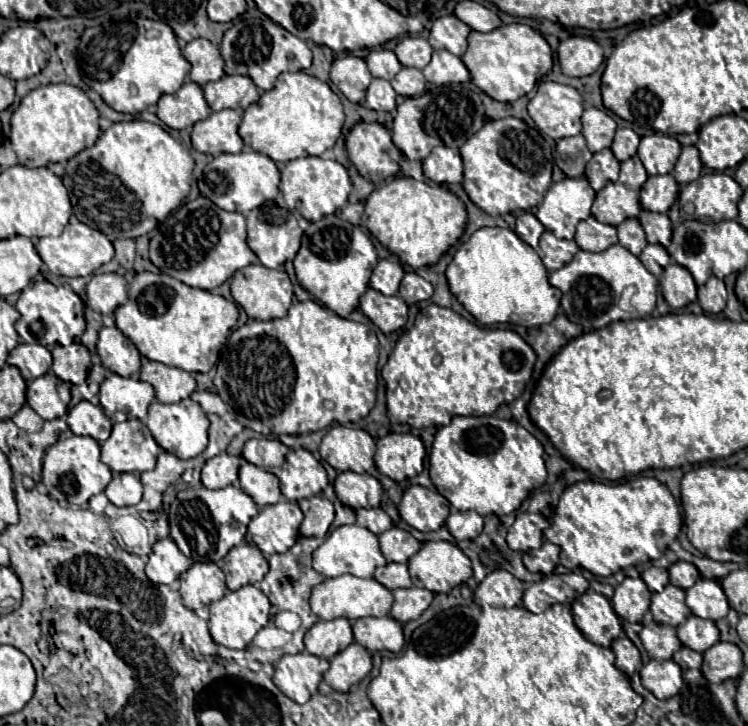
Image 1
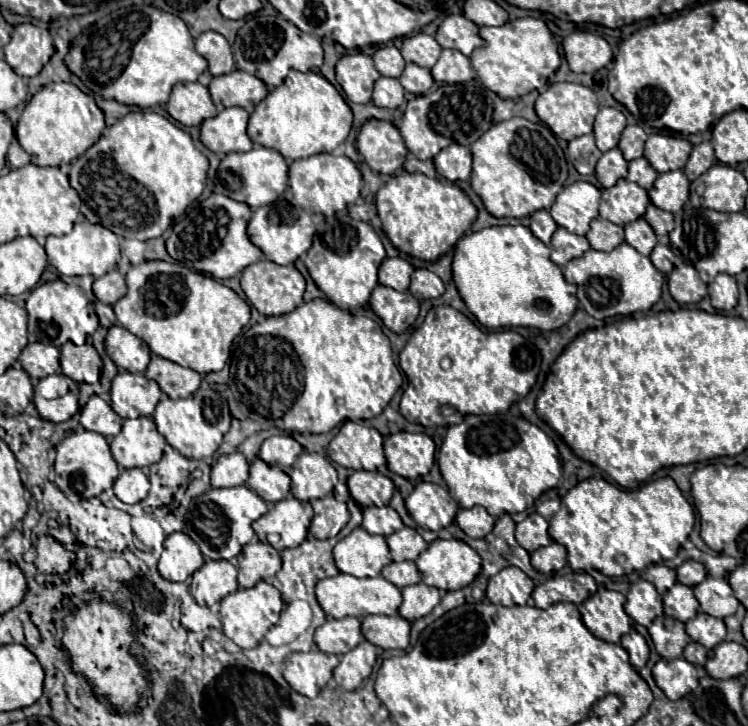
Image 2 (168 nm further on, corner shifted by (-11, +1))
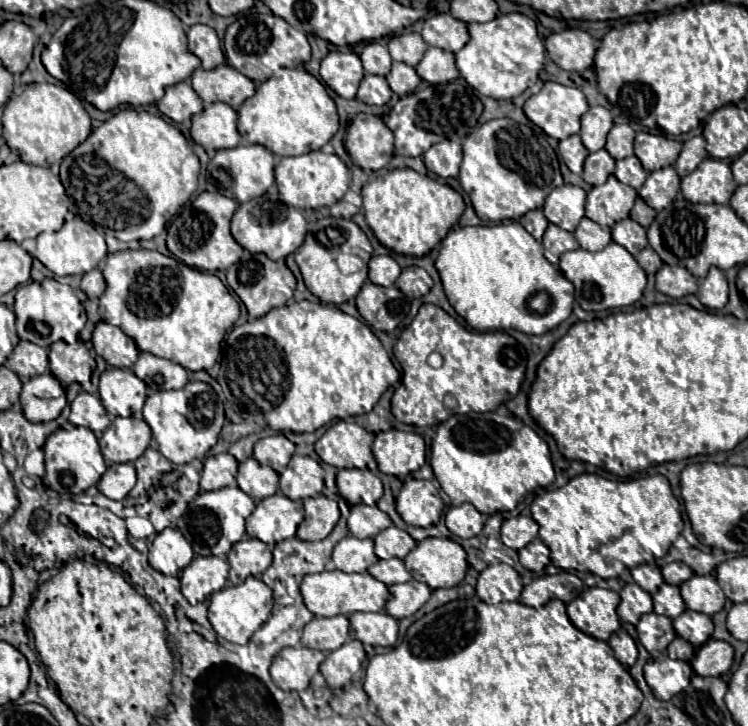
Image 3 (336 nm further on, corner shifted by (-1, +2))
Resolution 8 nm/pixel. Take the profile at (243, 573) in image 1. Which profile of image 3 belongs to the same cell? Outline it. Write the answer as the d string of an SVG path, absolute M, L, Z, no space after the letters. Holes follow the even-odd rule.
M242 538L228 552L230 584L242 584L248 576L262 574L272 562L272 550L256 538Z

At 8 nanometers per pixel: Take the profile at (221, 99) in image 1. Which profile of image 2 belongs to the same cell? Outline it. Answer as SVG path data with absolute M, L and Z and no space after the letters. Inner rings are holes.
M240 69L226 75L212 77L208 91L214 105L218 107L236 105L246 109L248 113L252 113L252 107L256 107L256 103L260 103L268 95L266 85L256 75L250 75Z

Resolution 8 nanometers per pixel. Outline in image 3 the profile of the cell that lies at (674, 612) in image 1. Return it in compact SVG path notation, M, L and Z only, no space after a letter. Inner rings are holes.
M662 584L660 590L652 595L653 611L668 618L676 618L678 614L682 614L686 610L686 604L680 596L678 586L672 584Z

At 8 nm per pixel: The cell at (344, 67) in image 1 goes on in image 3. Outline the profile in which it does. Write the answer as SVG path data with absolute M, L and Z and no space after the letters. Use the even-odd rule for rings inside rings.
M330 52L322 60L320 76L340 98L356 98L358 84L364 78L364 70L358 54Z

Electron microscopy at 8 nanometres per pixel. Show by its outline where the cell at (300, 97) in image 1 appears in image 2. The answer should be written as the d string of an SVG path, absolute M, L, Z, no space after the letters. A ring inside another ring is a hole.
M290 71L288 77L280 87L274 87L254 109L248 121L248 137L268 149L276 149L282 153L286 159L302 159L302 157L312 157L318 153L330 153L334 151L344 139L348 137L352 127L352 111L346 105L344 97L336 91L336 87L320 73L302 73L302 71Z

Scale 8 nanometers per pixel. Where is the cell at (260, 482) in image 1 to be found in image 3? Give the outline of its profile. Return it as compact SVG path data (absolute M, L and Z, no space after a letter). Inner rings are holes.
M248 458L238 468L238 486L254 500L272 496L278 490L278 474L270 466L258 464L254 458Z

